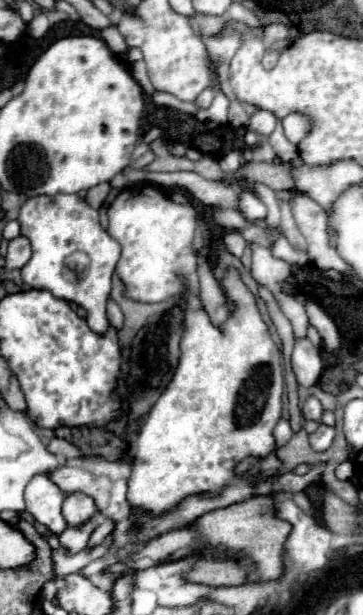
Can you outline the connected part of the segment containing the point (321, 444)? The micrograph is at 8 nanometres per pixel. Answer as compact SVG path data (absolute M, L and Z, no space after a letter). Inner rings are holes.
M320 424L318 430L314 434L310 434L310 444L318 452L330 448L332 440L334 440L334 428L332 426L326 426L326 424Z

